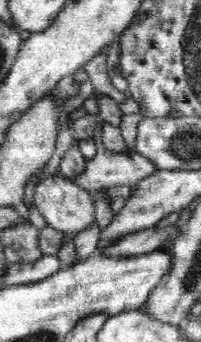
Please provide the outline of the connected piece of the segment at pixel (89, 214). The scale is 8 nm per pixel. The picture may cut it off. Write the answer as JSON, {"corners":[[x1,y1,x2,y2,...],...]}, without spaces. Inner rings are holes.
{"corners":[[56,173,42,180,35,190,34,204,49,227,73,236,87,230,95,222,95,202,92,193,74,185,62,174]]}

